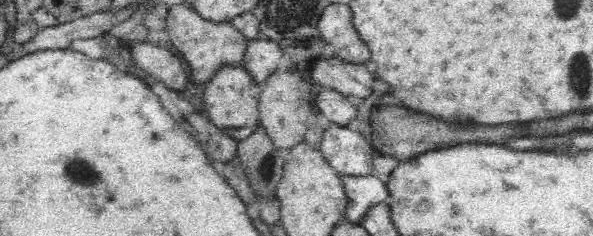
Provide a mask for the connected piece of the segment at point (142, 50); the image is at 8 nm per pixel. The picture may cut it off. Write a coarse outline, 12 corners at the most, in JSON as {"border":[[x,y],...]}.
{"border":[[149,41],[124,45],[133,67],[181,93],[180,56]]}

